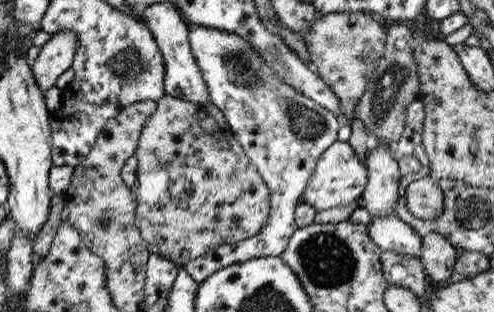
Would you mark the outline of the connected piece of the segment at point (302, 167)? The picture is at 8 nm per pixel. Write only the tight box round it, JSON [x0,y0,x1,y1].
[181,27,342,284]

